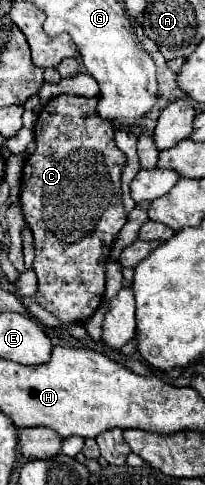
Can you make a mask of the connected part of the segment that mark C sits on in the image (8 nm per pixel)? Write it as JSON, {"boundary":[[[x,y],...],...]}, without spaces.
{"boundary":[[[60,95],[50,99],[36,121],[36,129],[34,129],[34,137],[36,137],[36,151],[28,157],[28,161],[24,163],[24,171],[22,171],[22,213],[26,217],[26,223],[32,231],[34,237],[34,273],[38,277],[38,293],[32,297],[36,303],[40,303],[46,311],[50,311],[52,315],[56,315],[62,323],[84,323],[88,321],[88,317],[96,311],[96,307],[102,301],[102,293],[104,293],[104,263],[110,259],[110,247],[118,235],[118,231],[124,227],[126,223],[126,213],[124,213],[124,205],[122,205],[122,193],[120,193],[120,173],[126,165],[126,155],[114,145],[114,127],[112,123],[104,123],[104,119],[100,119],[96,115],[96,97],[86,99],[86,97],[76,97],[76,95]]]}

